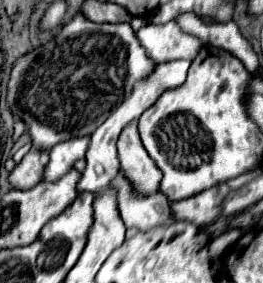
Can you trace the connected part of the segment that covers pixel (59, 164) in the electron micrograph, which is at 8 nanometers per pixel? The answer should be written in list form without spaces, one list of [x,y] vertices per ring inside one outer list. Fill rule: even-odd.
[[[72,139],[68,143],[58,143],[56,147],[50,149],[50,161],[44,167],[44,181],[56,181],[60,175],[68,173],[72,169],[74,161],[82,159],[86,153],[90,139]]]

